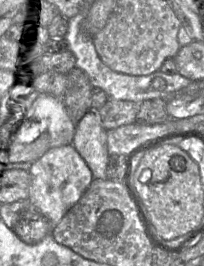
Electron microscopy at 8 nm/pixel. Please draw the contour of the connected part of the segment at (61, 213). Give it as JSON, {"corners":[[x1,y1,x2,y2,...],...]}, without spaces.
{"corners":[[72,144,52,147,33,162,28,171,31,175,28,201,49,220,52,228,61,222,94,180,92,171]]}

